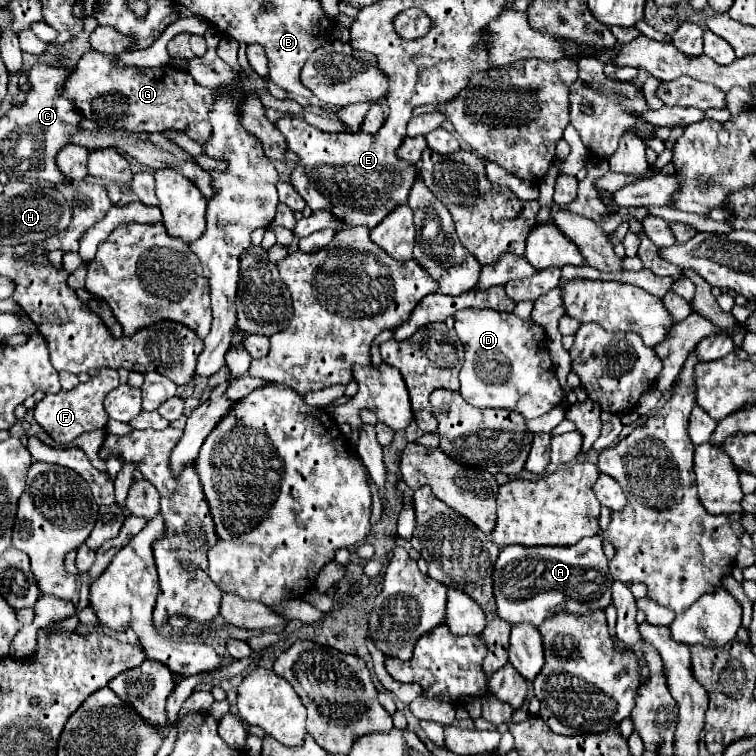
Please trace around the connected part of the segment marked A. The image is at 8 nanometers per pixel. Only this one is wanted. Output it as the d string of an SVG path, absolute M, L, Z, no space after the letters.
M598 536L578 542L574 544L574 548L522 548L520 544L506 546L500 550L500 556L498 556L498 562L494 564L494 574L492 574L496 614L510 624L528 622L538 626L542 624L542 620L546 620L546 616L554 616L554 612L562 612L562 610L566 612L604 610L612 602L612 596L610 596L612 576L606 564L608 564L608 558L604 556L602 540L598 540Z

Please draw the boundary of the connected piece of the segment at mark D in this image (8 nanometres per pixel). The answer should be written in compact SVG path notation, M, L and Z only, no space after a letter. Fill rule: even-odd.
M460 310L454 318L456 334L466 348L466 360L460 370L460 394L468 404L516 410L530 420L550 412L562 400L542 326L494 310Z

